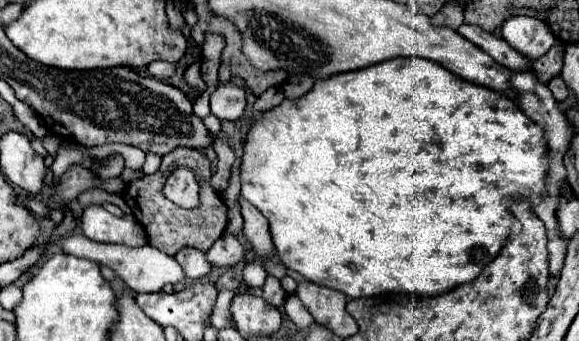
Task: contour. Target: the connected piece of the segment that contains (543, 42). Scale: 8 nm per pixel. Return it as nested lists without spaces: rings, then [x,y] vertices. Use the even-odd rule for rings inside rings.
[[[510,17],[502,27],[502,37],[530,61],[542,57],[554,43],[550,27],[536,17]]]

